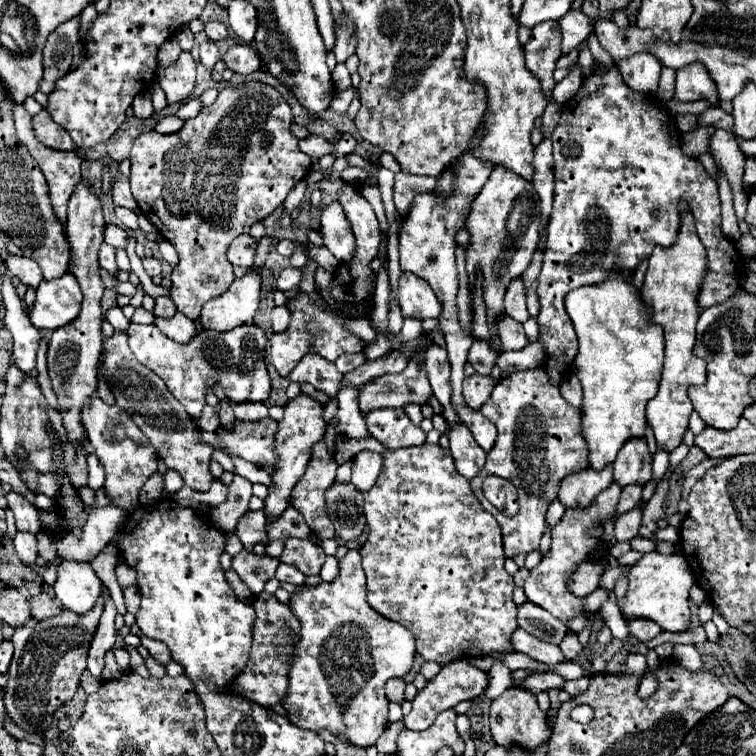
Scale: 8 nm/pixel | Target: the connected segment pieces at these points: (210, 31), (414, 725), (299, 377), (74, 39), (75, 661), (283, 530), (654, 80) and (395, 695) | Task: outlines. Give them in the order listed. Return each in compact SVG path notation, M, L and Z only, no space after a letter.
M208 22L208 24L204 26L204 32L206 32L208 38L214 40L214 42L224 40L224 38L228 36L228 28L226 28L222 22Z
M452 660L450 664L444 664L442 670L426 682L426 686L422 690L418 690L416 698L412 700L412 712L410 718L404 718L406 728L410 730L426 730L428 726L432 726L432 722L436 720L436 716L448 708L454 708L458 702L462 700L472 700L478 698L484 688L488 684L488 676L478 670L470 660Z
M308 352L294 372L290 372L292 382L308 382L316 390L328 394L334 398L342 386L342 372L336 370L334 362L322 360L322 356L314 356L314 352Z
M80 16L62 22L46 40L44 46L44 78L40 82L42 92L52 92L54 82L70 70L74 46L80 44Z
M100 598L98 604L82 616L64 610L60 616L36 622L34 626L22 626L14 632L14 658L10 662L4 696L12 722L40 734L52 724L52 712L74 696L80 674L86 668L86 652L102 614L102 602Z
M288 506L288 512L282 514L278 520L268 520L266 522L266 532L270 540L286 540L286 538L308 538L310 536L310 528L306 524L306 520L302 520L302 514Z
M636 54L632 58L618 60L616 66L620 68L624 82L638 92L654 94L660 80L662 64L652 54Z
M388 680L386 682L386 696L394 702L404 702L404 680Z

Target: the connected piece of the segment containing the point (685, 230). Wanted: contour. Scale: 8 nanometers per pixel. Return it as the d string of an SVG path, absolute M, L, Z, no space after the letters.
M680 200L678 214L680 214L678 238L668 248L662 246L654 248L642 288L642 298L646 300L646 304L654 308L652 320L664 326L664 340L666 340L660 388L658 394L646 404L646 418L654 430L658 446L668 452L672 452L682 442L684 430L688 428L688 418L692 412L692 402L686 392L688 386L706 382L706 360L694 356L692 348L696 342L696 322L700 316L698 292L702 290L702 282L708 274L708 256L704 244L696 234L694 216L690 214L690 206L686 204L686 200Z

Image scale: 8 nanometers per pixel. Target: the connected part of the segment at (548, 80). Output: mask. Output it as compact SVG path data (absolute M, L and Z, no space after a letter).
M542 22L532 28L530 42L524 46L526 68L530 68L530 72L540 78L544 92L552 92L554 88L552 72L556 68L554 66L556 60L562 54L560 50L562 50L562 30L558 22Z

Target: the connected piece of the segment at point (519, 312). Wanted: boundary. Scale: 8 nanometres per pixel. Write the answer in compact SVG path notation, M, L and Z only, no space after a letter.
M522 278L512 280L510 286L506 288L506 294L504 294L504 310L516 322L526 322L530 318L530 314L526 310L526 296L524 296Z

